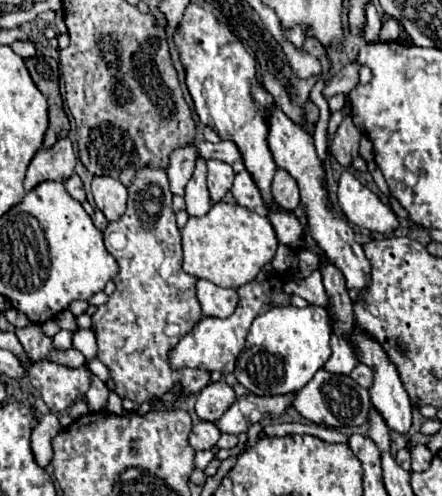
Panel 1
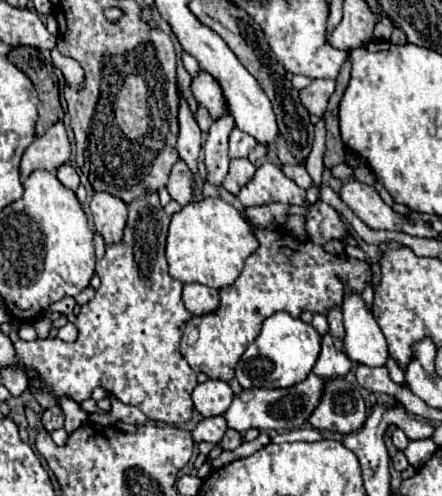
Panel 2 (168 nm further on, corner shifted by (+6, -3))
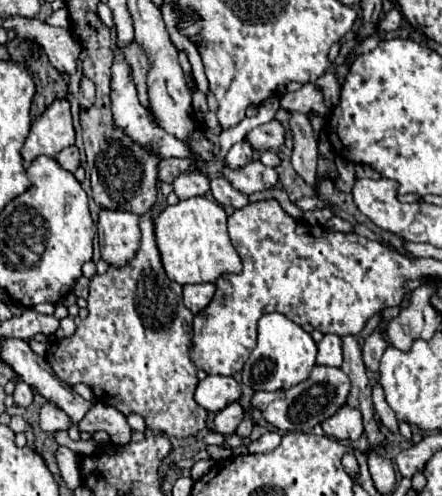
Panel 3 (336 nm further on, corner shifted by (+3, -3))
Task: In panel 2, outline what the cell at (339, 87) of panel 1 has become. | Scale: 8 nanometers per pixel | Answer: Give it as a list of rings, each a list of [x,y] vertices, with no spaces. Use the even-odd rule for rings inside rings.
[[[314,79],[306,89],[300,91],[300,101],[310,113],[322,117],[334,89],[336,89],[334,79]]]

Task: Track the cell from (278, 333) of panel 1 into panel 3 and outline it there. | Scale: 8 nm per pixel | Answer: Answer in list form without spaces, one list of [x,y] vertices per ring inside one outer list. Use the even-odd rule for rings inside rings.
[[[269,313],[259,319],[257,325],[257,347],[247,359],[241,375],[243,383],[255,391],[277,391],[289,389],[301,381],[305,381],[315,365],[317,345],[309,333],[305,333],[297,323],[289,321],[281,313]]]

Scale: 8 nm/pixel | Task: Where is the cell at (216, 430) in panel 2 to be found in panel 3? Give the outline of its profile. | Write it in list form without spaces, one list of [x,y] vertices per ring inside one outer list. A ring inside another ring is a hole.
[[[231,403],[215,415],[215,431],[223,435],[233,435],[237,425],[243,421],[243,417],[245,417],[243,407],[239,403]]]

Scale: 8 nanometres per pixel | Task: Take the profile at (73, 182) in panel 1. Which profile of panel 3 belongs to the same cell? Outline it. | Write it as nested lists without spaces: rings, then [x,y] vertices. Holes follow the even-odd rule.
[[[71,145],[71,147],[65,147],[57,157],[55,157],[57,161],[59,161],[59,165],[63,167],[63,169],[67,169],[67,171],[71,171],[71,173],[75,173],[75,169],[79,167],[79,149],[75,147],[75,145]]]

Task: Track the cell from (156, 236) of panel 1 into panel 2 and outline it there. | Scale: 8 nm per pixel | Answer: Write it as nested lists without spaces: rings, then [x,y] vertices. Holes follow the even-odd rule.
[[[148,191],[142,197],[136,197],[128,203],[128,221],[124,229],[124,237],[120,243],[112,243],[106,247],[102,259],[96,261],[96,273],[102,281],[96,297],[82,305],[80,315],[76,317],[78,339],[74,343],[64,343],[60,339],[36,339],[36,341],[14,341],[16,359],[22,369],[38,373],[42,387],[30,385],[30,393],[42,405],[42,409],[50,409],[56,405],[58,397],[70,397],[76,403],[82,403],[92,397],[92,391],[100,385],[118,397],[126,405],[138,407],[148,419],[180,425],[190,419],[192,391],[198,385],[196,373],[184,361],[178,351],[178,343],[182,337],[182,329],[186,327],[192,313],[182,303],[182,283],[168,275],[166,261],[166,233],[168,233],[170,217],[160,205],[158,191]]]

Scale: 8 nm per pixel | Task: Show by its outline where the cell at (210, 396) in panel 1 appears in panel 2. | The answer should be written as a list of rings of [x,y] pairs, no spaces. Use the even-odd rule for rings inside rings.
[[[208,379],[206,383],[198,383],[198,387],[192,393],[192,401],[196,411],[202,417],[214,417],[224,415],[224,411],[230,407],[234,393],[226,381],[214,381]]]

